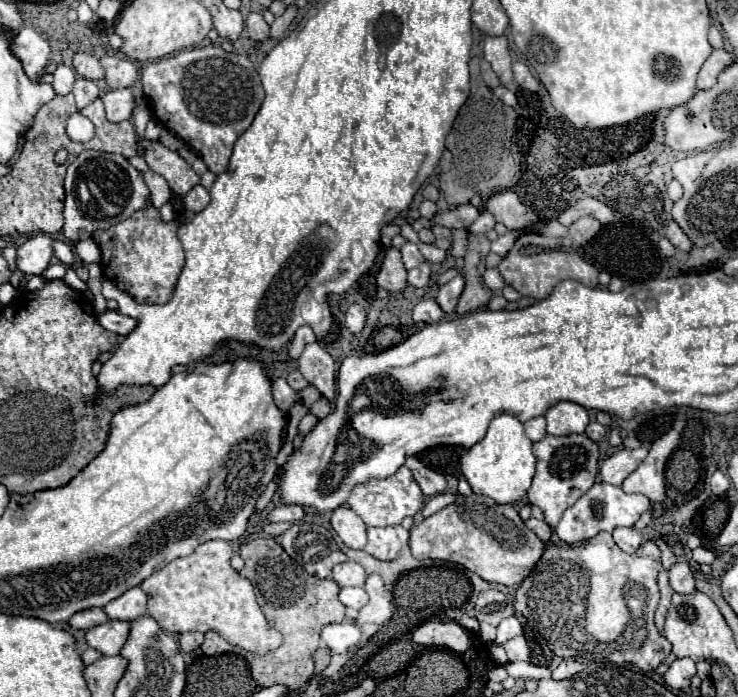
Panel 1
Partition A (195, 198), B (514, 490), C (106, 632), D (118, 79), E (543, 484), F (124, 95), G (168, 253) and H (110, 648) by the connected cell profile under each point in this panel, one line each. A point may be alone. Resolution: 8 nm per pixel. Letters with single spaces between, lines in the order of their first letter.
A
B
C H
D
E
F
G

